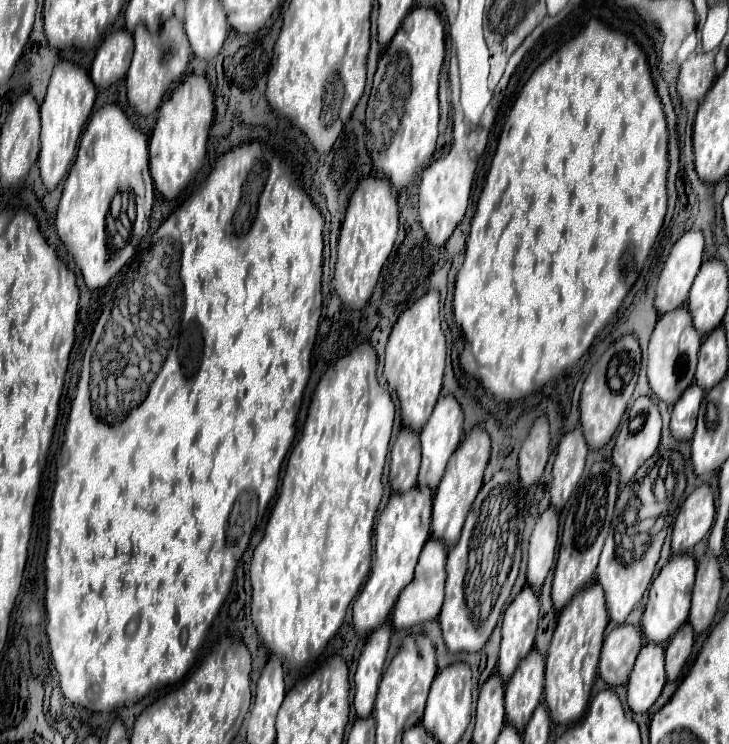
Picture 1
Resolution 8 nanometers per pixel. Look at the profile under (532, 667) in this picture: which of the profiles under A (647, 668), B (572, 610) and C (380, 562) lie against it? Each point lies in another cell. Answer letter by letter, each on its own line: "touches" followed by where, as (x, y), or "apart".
A: apart
B: touches (544, 678)
C: apart

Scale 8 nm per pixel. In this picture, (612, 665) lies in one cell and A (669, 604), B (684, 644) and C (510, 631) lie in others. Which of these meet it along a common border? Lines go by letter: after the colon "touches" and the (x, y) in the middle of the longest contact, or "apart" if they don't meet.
A: touches (642, 634)
B: apart
C: apart

